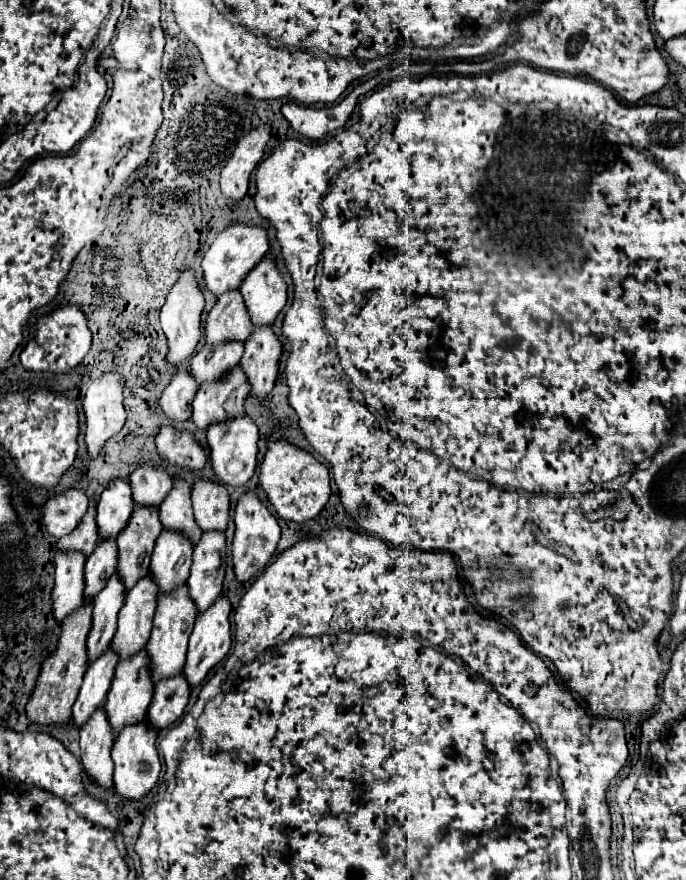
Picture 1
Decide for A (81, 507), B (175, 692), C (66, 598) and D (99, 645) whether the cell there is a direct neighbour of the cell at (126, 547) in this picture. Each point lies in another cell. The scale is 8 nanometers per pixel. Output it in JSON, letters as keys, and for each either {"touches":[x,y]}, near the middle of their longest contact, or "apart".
{"A":"apart","B":"apart","C":"apart","D":{"touches":[120,581]}}

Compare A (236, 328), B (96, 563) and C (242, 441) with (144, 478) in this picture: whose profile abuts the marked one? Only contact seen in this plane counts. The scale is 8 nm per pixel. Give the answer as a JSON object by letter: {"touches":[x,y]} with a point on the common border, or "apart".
{"A":"apart","B":"apart","C":"apart"}

